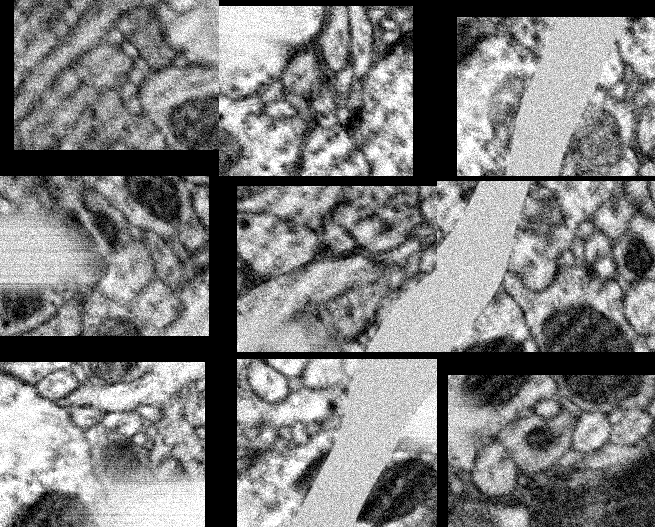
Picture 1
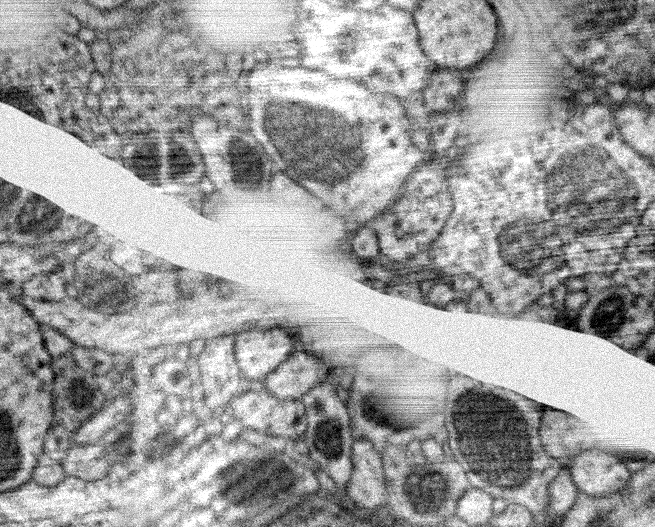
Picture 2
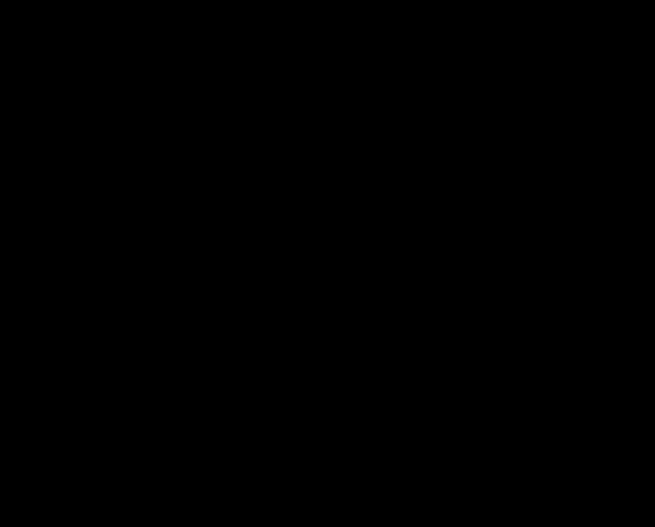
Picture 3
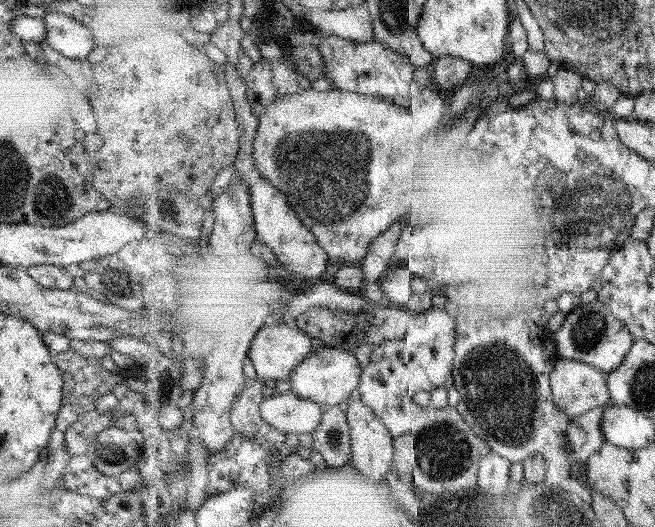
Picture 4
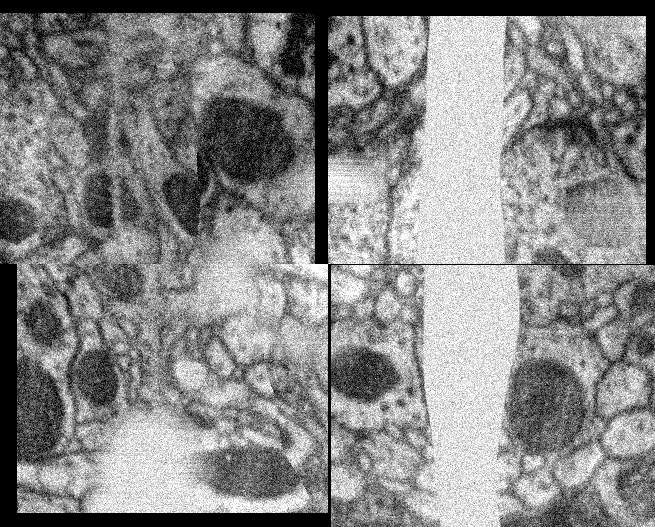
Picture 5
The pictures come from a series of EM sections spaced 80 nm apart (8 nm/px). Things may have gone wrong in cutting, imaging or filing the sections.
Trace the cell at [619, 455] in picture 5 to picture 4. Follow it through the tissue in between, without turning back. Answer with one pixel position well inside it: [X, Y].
[626, 427]

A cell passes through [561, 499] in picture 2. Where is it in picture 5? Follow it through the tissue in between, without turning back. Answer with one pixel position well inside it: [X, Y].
[576, 471]

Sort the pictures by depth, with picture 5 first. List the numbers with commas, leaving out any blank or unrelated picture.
5, 1, 2, 4

